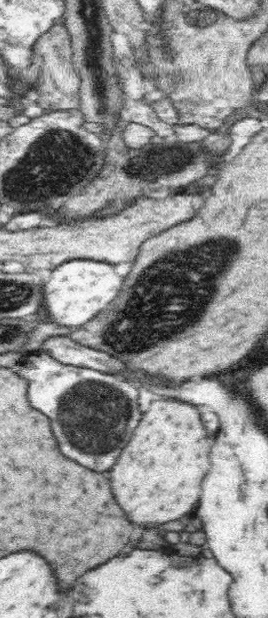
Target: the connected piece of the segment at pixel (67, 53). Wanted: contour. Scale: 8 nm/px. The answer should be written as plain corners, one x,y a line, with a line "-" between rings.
64,17
58,18
51,29
38,37
38,41
34,45
31,71
40,78
39,103
46,109
79,107
79,87
82,87
83,79
78,67
74,67
70,32
64,25

